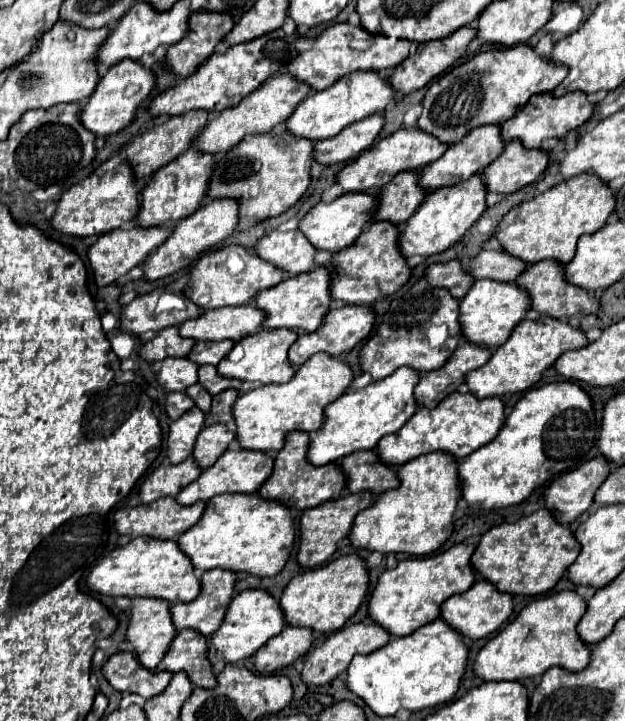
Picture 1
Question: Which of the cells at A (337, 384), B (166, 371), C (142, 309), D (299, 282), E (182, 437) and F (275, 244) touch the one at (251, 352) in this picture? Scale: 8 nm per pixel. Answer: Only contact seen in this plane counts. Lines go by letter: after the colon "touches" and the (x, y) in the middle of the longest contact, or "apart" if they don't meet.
A: touches (283, 382)
B: apart
C: apart
D: touches (282, 327)
E: apart
F: apart

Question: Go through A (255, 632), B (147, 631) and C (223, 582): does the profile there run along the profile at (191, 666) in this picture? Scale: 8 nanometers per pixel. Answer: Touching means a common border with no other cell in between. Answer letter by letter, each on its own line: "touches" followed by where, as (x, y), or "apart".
A: touches (208, 651)
B: touches (165, 651)
C: touches (196, 630)

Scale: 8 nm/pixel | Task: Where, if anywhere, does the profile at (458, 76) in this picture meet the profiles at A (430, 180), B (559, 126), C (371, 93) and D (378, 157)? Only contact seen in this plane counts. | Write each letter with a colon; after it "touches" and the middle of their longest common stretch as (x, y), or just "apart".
A: touches (472, 129)
B: touches (525, 104)
C: apart
D: touches (432, 135)

